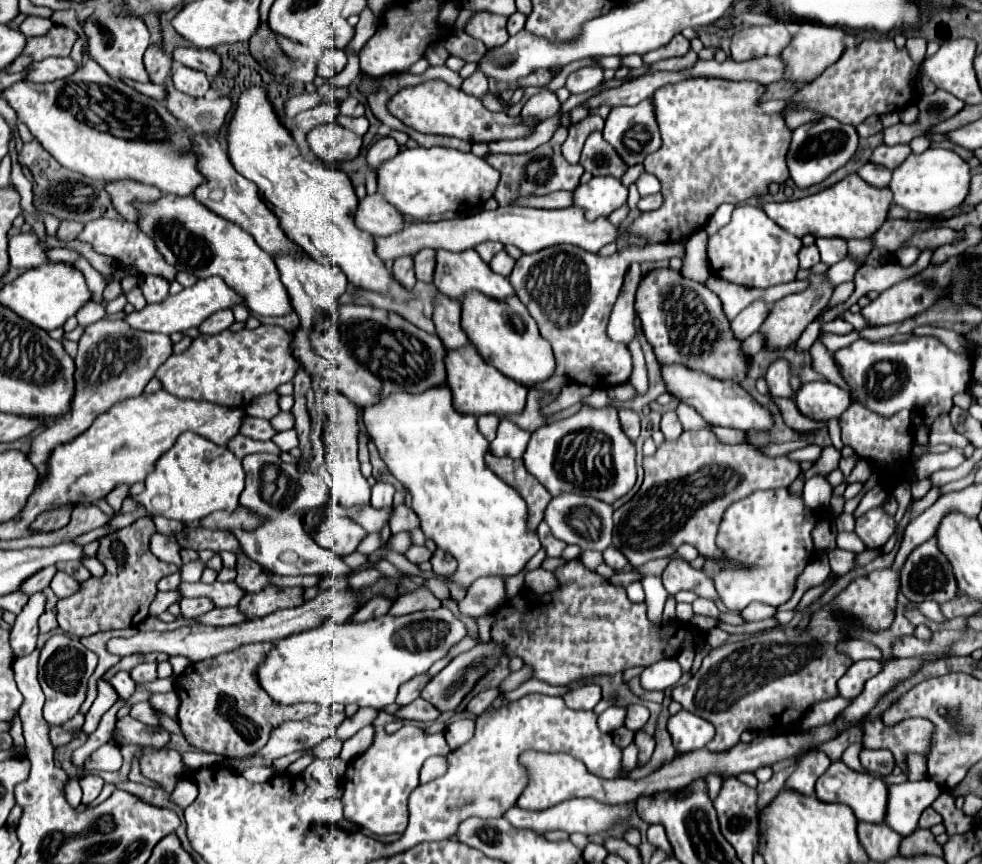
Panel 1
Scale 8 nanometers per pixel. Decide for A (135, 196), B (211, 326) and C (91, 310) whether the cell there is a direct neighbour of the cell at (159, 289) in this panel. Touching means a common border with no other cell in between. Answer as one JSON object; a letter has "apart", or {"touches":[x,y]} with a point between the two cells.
{"A":"apart","B":"apart","C":"apart"}

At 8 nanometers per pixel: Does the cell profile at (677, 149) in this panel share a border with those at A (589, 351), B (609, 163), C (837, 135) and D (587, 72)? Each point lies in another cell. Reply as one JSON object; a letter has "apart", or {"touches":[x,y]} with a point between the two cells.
{"A":{"touches":[662,242]},"B":"apart","C":{"touches":[786,154]},"D":"apart"}

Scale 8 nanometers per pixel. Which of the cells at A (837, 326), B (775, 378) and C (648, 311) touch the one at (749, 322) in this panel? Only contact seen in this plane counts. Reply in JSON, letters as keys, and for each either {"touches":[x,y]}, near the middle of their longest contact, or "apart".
{"A":"apart","B":"apart","C":{"touches":[734,331]}}

